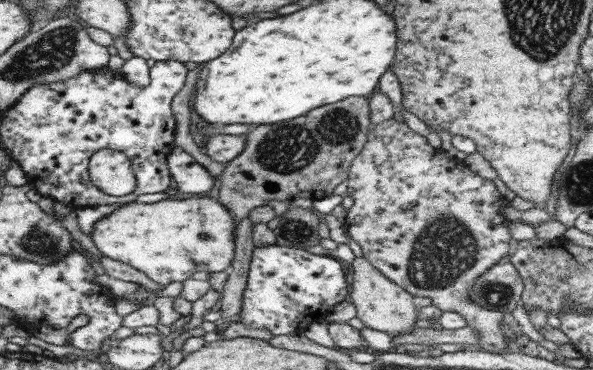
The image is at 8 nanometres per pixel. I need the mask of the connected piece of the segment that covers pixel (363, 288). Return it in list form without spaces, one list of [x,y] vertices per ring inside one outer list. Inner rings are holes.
[[[363,256],[354,257],[349,269],[352,276],[351,285],[348,286],[349,300],[355,307],[356,317],[363,325],[371,330],[385,332],[391,338],[411,334],[415,322],[421,318],[418,308],[411,302],[413,296],[385,278],[385,275]]]

